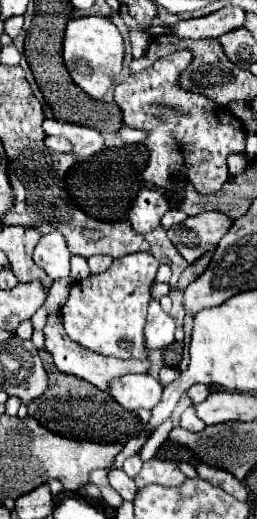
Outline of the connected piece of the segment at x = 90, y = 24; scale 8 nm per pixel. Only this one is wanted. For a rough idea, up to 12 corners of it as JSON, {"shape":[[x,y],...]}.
{"shape":[[72,18],[64,64],[92,98],[122,70],[124,40],[110,18]]}

